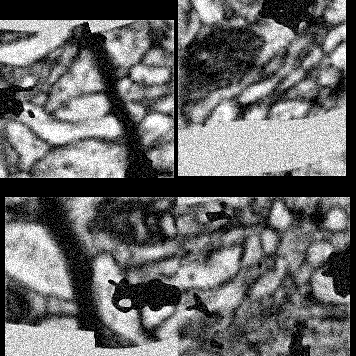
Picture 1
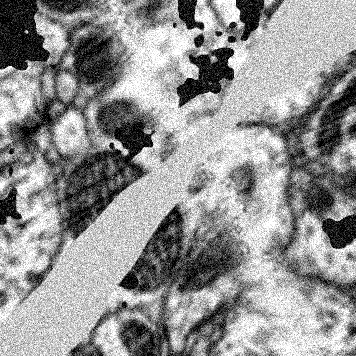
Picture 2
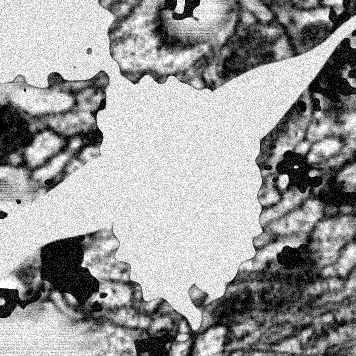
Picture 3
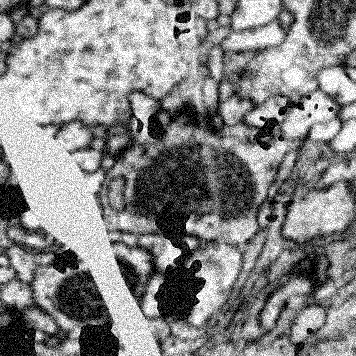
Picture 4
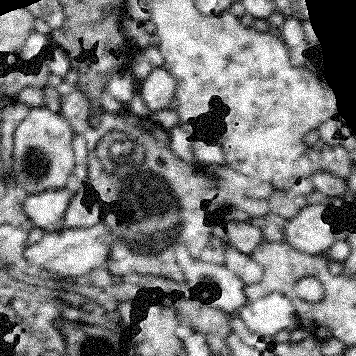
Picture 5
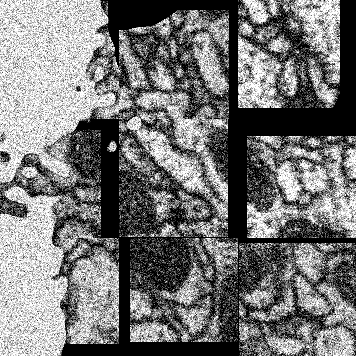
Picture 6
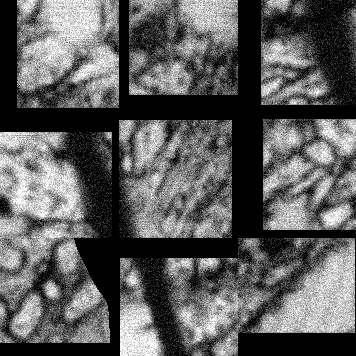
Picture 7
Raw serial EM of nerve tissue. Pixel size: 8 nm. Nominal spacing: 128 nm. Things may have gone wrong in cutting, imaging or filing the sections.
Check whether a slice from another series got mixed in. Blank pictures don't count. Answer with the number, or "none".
2

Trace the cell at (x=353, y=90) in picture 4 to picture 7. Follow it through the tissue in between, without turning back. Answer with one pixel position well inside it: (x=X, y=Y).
(x=24, y=325)

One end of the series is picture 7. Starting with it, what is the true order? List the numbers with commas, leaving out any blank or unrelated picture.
7, 5, 4, 6, 1, 3

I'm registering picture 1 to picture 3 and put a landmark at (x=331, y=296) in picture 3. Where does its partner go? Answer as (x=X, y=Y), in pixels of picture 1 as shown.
(x=265, y=316)

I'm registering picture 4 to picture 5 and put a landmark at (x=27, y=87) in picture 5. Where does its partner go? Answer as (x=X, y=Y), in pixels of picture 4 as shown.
(x=6, y=287)

